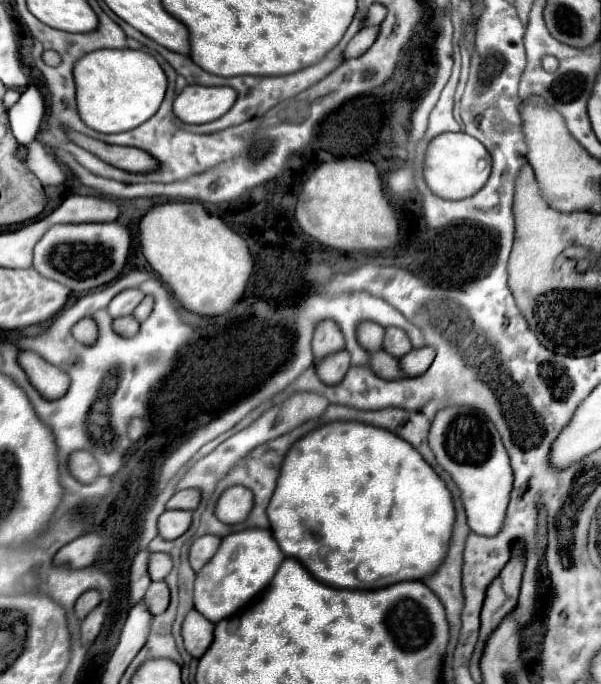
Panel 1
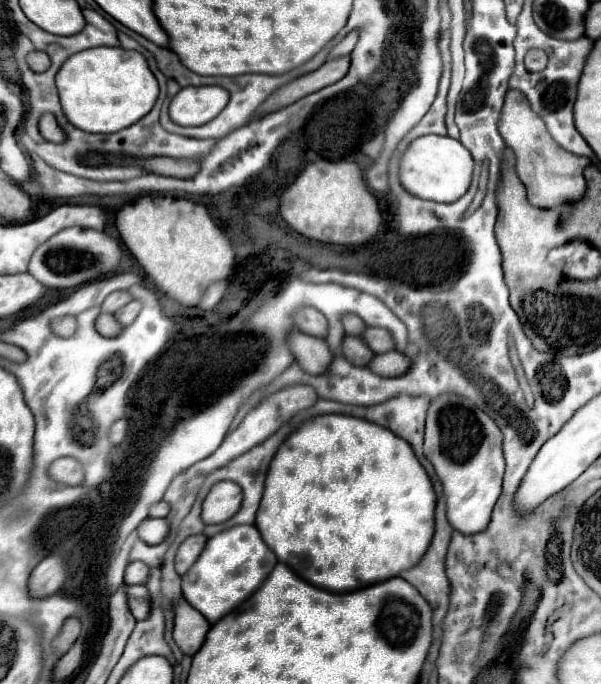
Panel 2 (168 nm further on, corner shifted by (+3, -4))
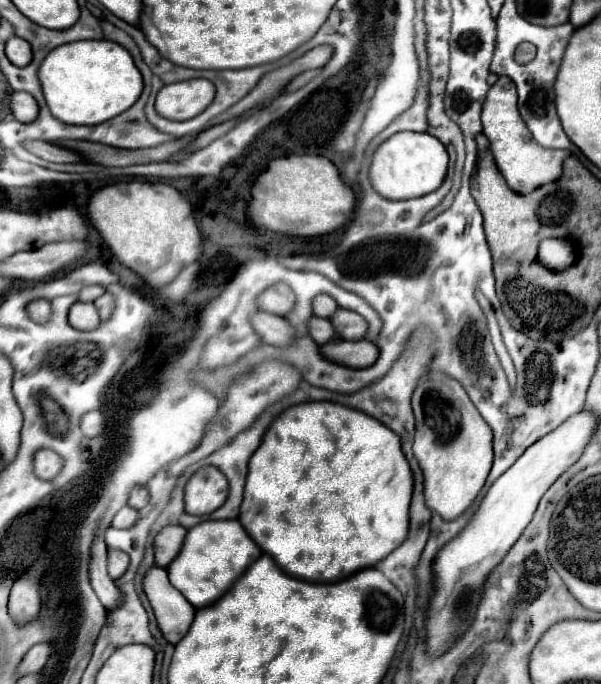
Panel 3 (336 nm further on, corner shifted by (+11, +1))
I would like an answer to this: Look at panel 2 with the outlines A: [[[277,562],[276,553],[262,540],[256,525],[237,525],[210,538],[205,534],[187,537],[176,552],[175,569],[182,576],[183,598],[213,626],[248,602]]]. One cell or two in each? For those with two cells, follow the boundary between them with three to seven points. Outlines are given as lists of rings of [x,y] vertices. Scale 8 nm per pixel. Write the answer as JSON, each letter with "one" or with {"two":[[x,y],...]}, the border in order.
{"A":{"two":[[208,538],[204,548],[193,564],[181,575]]}}

